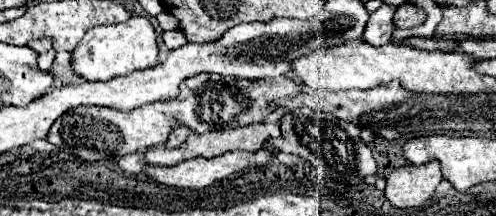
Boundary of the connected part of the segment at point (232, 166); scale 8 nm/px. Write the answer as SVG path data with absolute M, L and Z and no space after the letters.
M260 149L256 153L248 153L248 151L234 151L234 153L224 153L220 157L212 157L212 159L204 159L204 157L196 157L196 159L188 159L188 161L182 161L178 165L172 165L172 167L154 167L154 165L144 165L144 173L148 177L152 177L156 183L162 183L162 185L168 185L168 187L178 187L178 189L204 189L236 171L242 171L242 169L248 169L248 167L258 167L258 165L264 165L272 159L274 151L270 149Z

